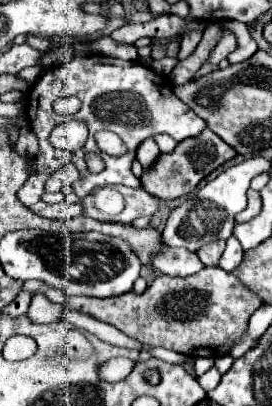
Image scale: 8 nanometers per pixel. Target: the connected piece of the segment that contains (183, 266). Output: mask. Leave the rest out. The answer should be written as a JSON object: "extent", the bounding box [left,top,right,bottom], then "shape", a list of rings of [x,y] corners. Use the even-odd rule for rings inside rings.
{"extent":[151,247,203,277],"shape":[[[163,247],[159,253],[153,255],[151,265],[165,273],[165,275],[177,275],[177,277],[189,277],[195,275],[197,271],[203,269],[203,263],[199,261],[197,253],[185,251],[185,249],[171,249],[171,247]]]}

